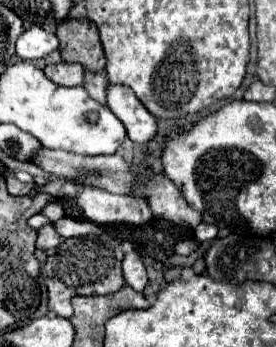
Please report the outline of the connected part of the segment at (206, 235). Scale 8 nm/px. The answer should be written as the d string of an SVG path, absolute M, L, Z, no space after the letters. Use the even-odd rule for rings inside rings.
M202 222L196 229L194 229L194 236L201 243L204 241L209 241L217 237L219 228L214 224L207 224Z

